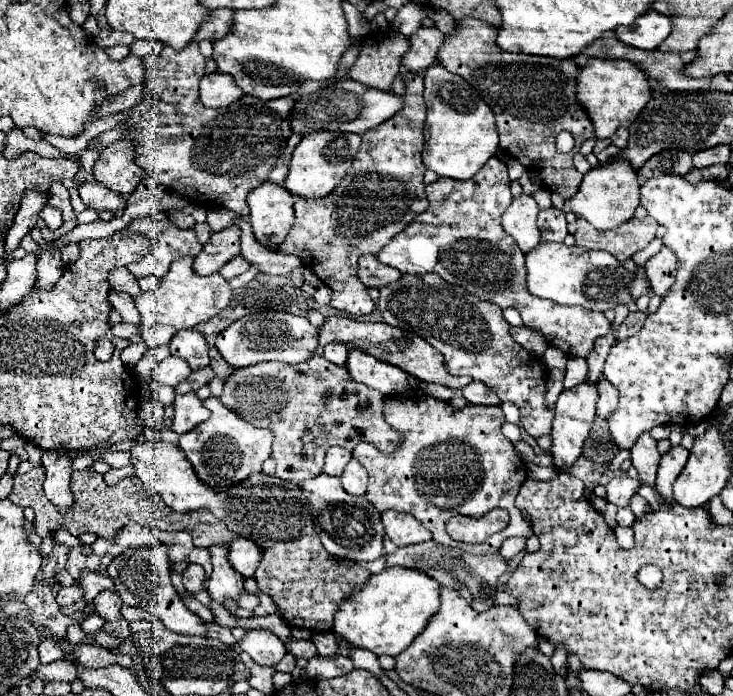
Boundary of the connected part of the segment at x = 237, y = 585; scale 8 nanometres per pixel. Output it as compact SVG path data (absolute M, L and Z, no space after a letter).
M212 544L208 546L212 556L212 576L208 578L208 592L216 602L224 602L226 598L238 600L238 596L244 592L244 576L238 576L238 572L228 562L228 546L230 544Z

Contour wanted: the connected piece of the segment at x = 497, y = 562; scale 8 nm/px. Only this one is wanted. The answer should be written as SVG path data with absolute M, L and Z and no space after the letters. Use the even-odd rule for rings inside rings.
M434 540L422 542L422 544L412 544L412 546L402 546L396 548L392 554L384 556L386 568L390 566L402 566L402 568L414 568L418 572L424 572L426 576L434 578L442 586L460 590L460 596L476 610L476 612L486 612L494 606L494 594L498 586L498 578L506 572L506 560L500 554L494 556L474 556L468 552L460 552L458 548L448 548L442 546ZM454 582L454 586L450 586Z

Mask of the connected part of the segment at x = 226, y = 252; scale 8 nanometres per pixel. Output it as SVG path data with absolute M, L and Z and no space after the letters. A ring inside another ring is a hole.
M230 226L210 236L202 252L194 258L192 270L198 276L210 276L222 268L228 260L240 254L240 228Z

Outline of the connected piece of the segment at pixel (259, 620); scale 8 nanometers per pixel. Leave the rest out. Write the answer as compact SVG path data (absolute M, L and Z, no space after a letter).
M274 613L263 617L241 618L242 628L247 630L266 629L276 634L284 643L286 652L291 652L288 647L288 639L291 635L291 626L278 614Z

